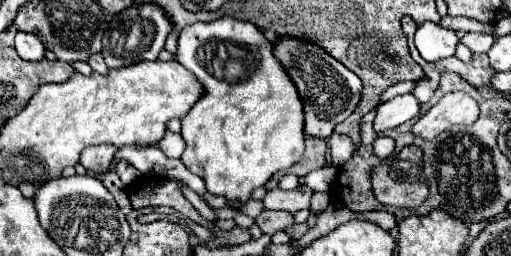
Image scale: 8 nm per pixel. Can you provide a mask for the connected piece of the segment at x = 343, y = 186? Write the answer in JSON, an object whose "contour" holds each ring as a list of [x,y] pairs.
{"contour":[[[366,113],[360,125],[360,149],[354,153],[354,157],[340,167],[340,181],[336,179],[336,195],[340,201],[350,207],[352,211],[388,211],[396,217],[396,221],[402,221],[408,215],[414,215],[416,211],[406,211],[406,209],[396,209],[388,205],[380,205],[372,193],[370,185],[370,167],[380,163],[380,159],[372,151],[374,143],[374,113]]]}

